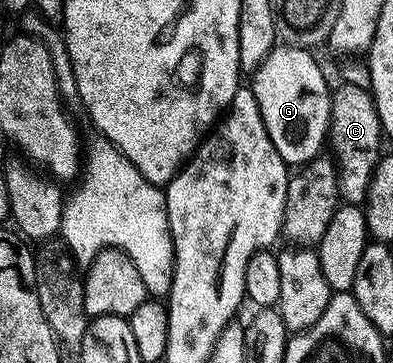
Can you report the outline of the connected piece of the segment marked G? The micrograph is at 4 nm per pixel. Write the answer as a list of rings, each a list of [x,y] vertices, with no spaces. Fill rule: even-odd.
[[[277,44],[274,45],[273,49],[269,51],[269,54],[266,55],[260,63],[258,63],[256,70],[252,71],[251,78],[253,78],[253,83],[251,83],[251,89],[255,100],[259,104],[259,112],[263,116],[263,124],[267,128],[267,136],[271,136],[271,144],[275,144],[275,148],[279,152],[279,156],[286,164],[290,167],[299,166],[295,168],[304,167],[306,164],[313,162],[315,158],[322,153],[323,145],[327,140],[327,133],[329,131],[329,103],[331,101],[331,89],[329,88],[326,80],[323,78],[323,72],[320,71],[320,64],[316,57],[309,55],[311,54],[308,49],[286,45],[286,44]]]

